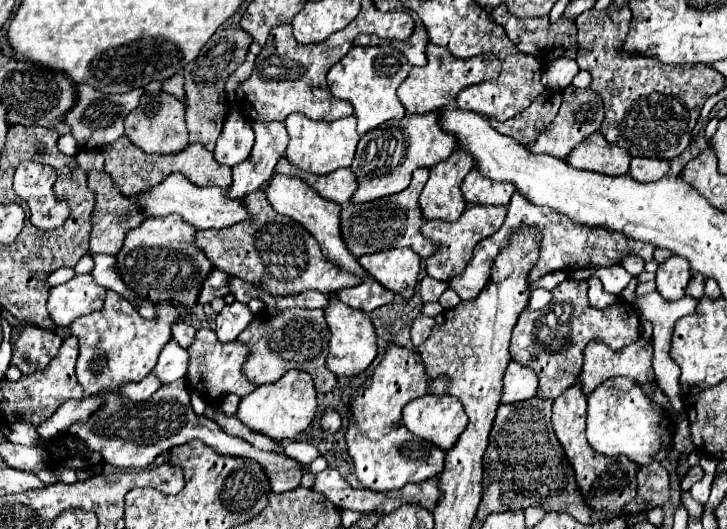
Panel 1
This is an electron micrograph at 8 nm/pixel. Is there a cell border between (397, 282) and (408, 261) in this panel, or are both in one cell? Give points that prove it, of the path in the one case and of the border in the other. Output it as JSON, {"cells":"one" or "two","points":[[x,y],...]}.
{"cells":"one","points":[[404,272]]}

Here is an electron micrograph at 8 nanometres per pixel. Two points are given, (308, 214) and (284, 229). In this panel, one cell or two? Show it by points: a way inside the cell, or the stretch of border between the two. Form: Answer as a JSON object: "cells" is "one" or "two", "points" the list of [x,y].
{"cells":"two","points":[[265,195],[268,202],[270,202],[279,215],[284,215],[289,217],[289,219],[299,222],[310,232],[320,243],[320,248],[323,252]]}

